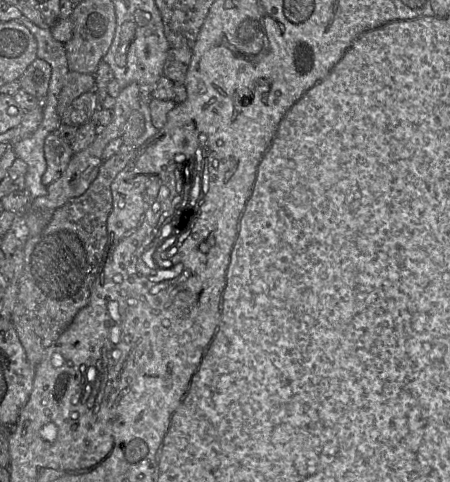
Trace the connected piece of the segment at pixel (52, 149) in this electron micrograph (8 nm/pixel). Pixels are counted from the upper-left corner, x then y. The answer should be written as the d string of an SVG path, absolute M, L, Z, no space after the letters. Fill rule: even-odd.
M58 131L51 132L44 144L47 169L42 181L45 186L61 177L66 170L74 152L71 144L67 142Z

